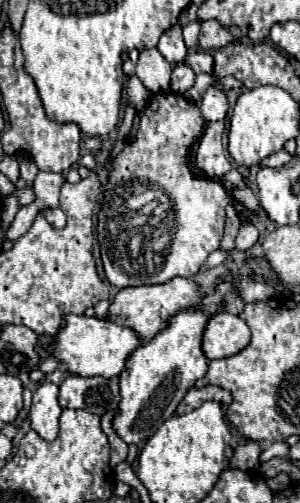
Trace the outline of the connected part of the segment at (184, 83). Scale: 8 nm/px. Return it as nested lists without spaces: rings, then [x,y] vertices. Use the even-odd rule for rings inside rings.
[[[179,62],[175,66],[175,70],[173,70],[171,82],[173,82],[171,84],[171,92],[175,92],[175,94],[187,92],[195,84],[195,72],[193,72],[193,68],[189,64],[185,64],[185,62]]]

